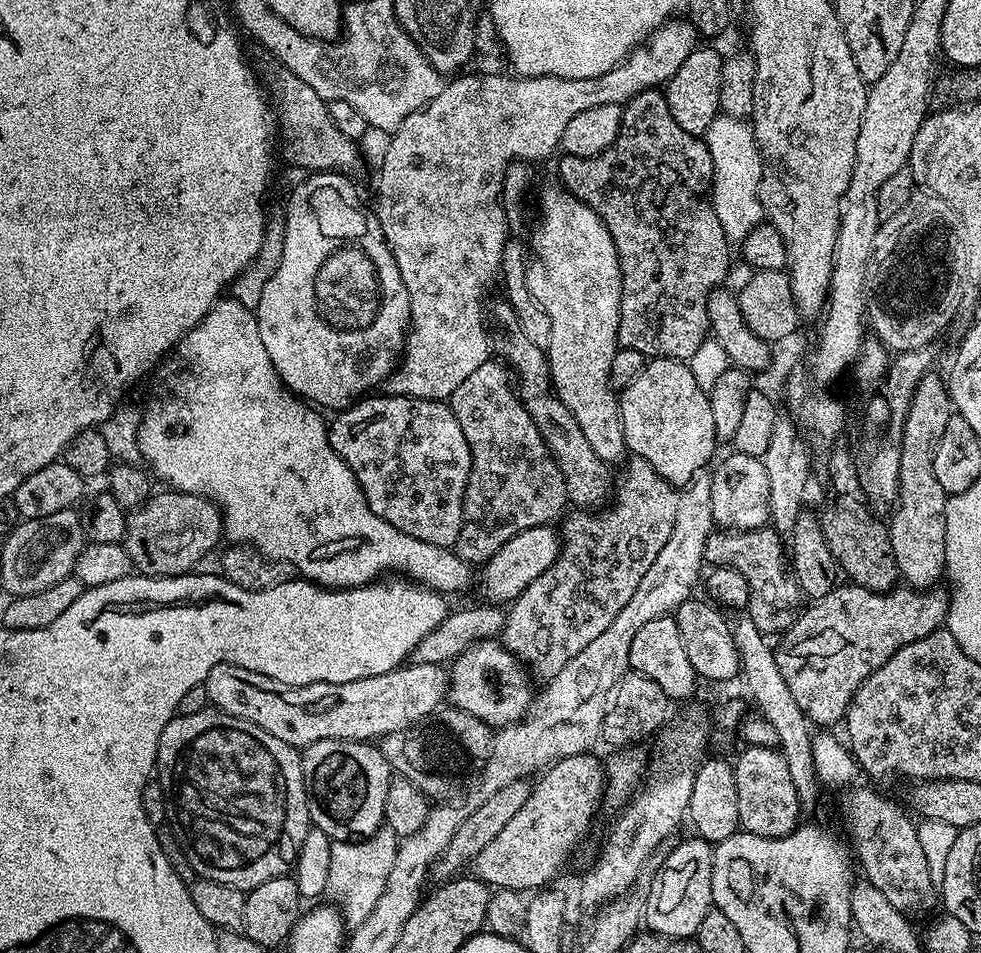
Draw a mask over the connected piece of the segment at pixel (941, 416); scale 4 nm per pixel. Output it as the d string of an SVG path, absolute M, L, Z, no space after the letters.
M930 370L926 375L920 379L918 386L914 390L914 398L910 398L910 410L906 410L906 422L902 430L902 442L900 443L900 457L898 458L898 494L896 495L896 506L890 516L890 523L888 524L888 533L890 534L890 546L894 546L894 562L898 562L898 570L900 571L900 580L903 581L907 587L927 590L929 588L937 587L941 583L942 577L945 575L946 569L944 563L946 562L946 502L948 496L942 490L938 478L934 475L934 454L938 450L938 442L942 438L942 430L946 430L946 422L950 422L950 418L954 414L952 407L952 395L948 393L948 386L943 375L940 376L936 370Z

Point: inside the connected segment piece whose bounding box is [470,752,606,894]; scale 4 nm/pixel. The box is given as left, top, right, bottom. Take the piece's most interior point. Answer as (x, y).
(531, 849)

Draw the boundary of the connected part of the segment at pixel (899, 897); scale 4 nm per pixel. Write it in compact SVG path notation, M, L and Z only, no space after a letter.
M868 788L852 791L844 802L844 812L847 815L846 822L857 865L859 869L861 866L863 877L889 899L890 906L904 916L917 918L916 916L930 911L935 902L937 905L938 888L930 878L926 854L923 853L922 845L919 843L915 821L911 821L898 805Z

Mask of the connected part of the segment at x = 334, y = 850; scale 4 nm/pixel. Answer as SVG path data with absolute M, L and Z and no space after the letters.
M382 826L367 838L332 840L330 846L330 874L327 891L333 896L335 907L349 929L357 928L374 910L374 902L382 898L386 878L390 878L390 866L394 866L394 854L398 837L393 828Z

